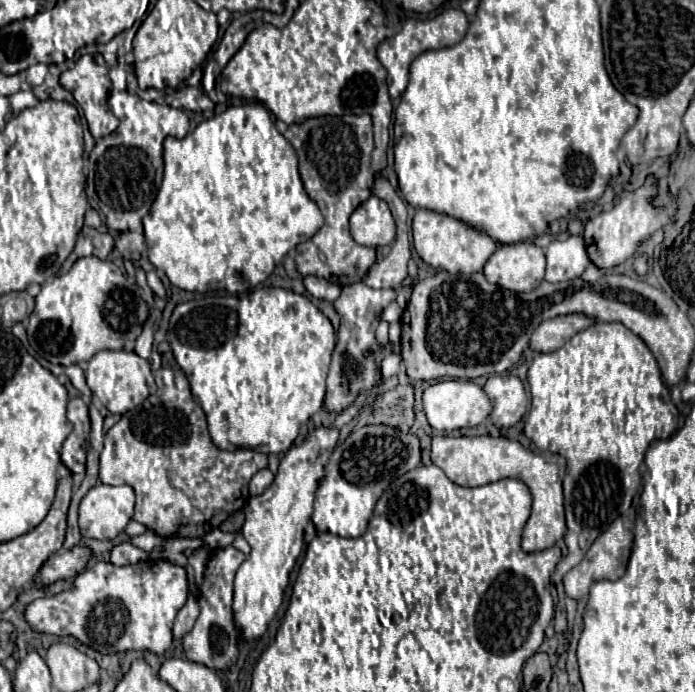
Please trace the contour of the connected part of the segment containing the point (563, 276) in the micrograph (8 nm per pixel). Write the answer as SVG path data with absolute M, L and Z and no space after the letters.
M568 237L564 241L556 239L546 247L546 259L548 259L546 281L550 283L570 281L584 273L590 259L586 253L584 239L578 239L578 241L576 239L578 237Z

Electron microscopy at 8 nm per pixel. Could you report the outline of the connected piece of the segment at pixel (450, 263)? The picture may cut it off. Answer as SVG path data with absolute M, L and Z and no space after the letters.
M430 209L416 211L412 231L414 231L414 247L420 259L432 265L434 269L444 269L450 273L482 271L486 259L496 251L496 241L486 231Z

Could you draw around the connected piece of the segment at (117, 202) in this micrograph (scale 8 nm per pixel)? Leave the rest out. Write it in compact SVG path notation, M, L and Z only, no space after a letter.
M114 91L108 99L112 113L118 117L120 125L114 133L104 137L100 145L94 147L92 157L94 157L94 173L96 173L96 193L98 193L98 207L106 217L106 227L112 231L136 231L142 227L142 217L150 211L156 193L162 183L162 143L168 135L172 137L184 137L188 133L188 117L180 109L172 109L170 105L158 105L152 101L144 101L138 95L132 95L128 91Z

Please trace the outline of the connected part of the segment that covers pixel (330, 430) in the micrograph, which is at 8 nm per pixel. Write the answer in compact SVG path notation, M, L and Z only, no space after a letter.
M320 425L312 429L300 445L294 445L282 457L276 479L264 495L250 499L244 509L246 521L240 533L252 551L234 579L234 619L242 639L252 641L260 637L282 603L290 571L304 545L304 527L312 517L316 489L326 477L326 463L338 445L338 439L340 429L336 427Z

